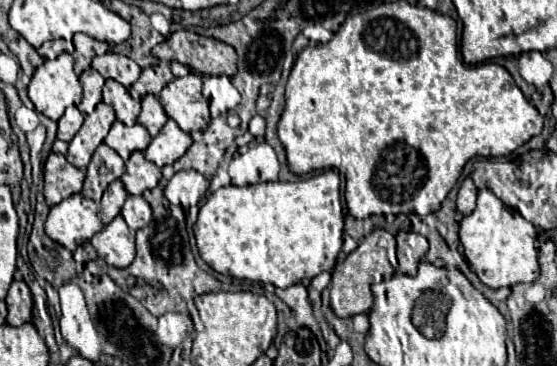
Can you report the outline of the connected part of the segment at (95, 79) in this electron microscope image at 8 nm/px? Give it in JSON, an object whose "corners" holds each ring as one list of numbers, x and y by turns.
{"corners":[[89,68,89,70,85,70,81,74,83,100,81,100,81,104,77,108,83,114,91,114,95,110,95,106,101,102,101,88,103,88,103,84,105,84,105,78,93,68]]}

